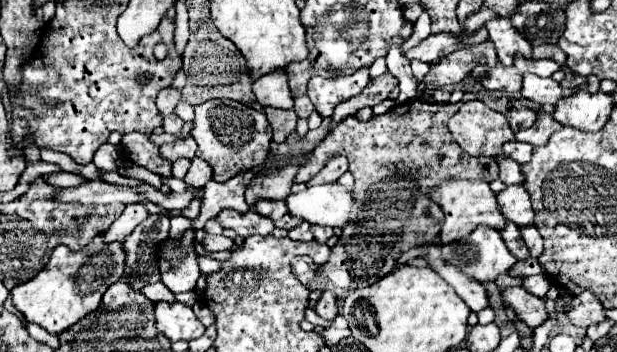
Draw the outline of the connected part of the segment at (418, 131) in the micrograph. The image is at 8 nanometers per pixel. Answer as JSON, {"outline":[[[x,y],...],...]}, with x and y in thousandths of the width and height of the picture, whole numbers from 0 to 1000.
{"outline":[[[666,281],[595,349],[575,332],[559,338],[511,418],[498,469],[485,480],[478,520],[498,520],[536,440],[559,440],[575,503],[575,599],[527,753],[504,753],[494,724],[472,741],[472,764],[488,804],[504,821],[543,827],[546,844],[566,821],[608,804],[601,787],[634,776],[650,719],[695,690],[715,656],[718,599],[689,554],[712,509],[783,509],[789,520],[806,509],[809,486],[776,486],[773,457],[760,486],[760,440],[724,389],[724,338],[734,315],[741,315],[734,293],[712,298]]]}

